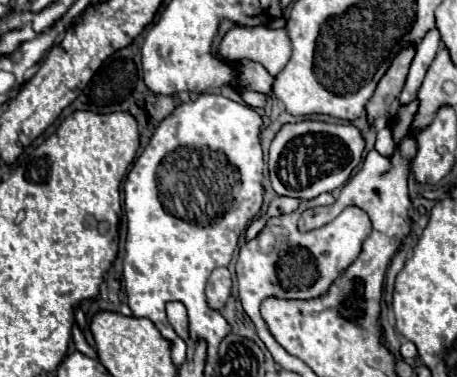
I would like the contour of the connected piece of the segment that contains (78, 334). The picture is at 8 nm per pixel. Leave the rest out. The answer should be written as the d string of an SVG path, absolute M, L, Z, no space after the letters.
M74 323L72 328L72 339L77 351L81 351L83 355L87 355L87 357L91 357L91 359L95 359L95 357L97 357L97 353L95 353L95 351L89 347L89 343L85 341L83 332L76 323Z

